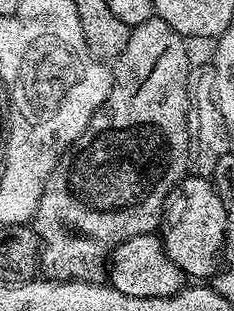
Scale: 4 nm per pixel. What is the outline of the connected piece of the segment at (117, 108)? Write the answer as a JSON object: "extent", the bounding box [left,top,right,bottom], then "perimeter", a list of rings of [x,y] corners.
{"extent":[31,18,191,284],"perimeter":[[[156,18],[130,31],[123,54],[112,65],[113,89],[105,105],[93,115],[87,130],[77,139],[71,158],[64,161],[68,168],[85,170],[54,175],[31,221],[41,239],[40,267],[48,279],[82,280],[88,284],[100,281],[106,275],[113,251],[120,244],[127,242],[127,238],[148,236],[160,229],[169,191],[189,172],[187,82],[191,63],[185,44],[186,37]]]}

